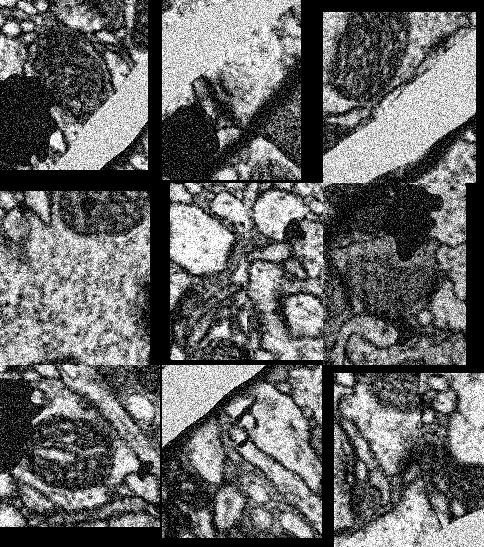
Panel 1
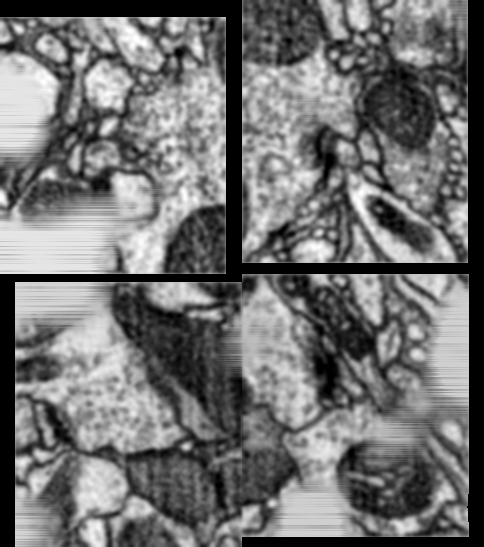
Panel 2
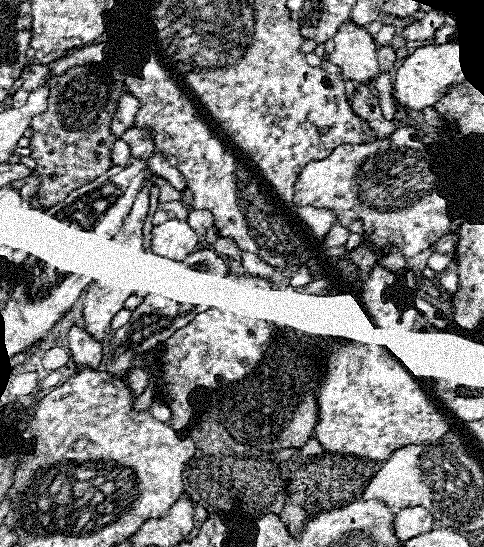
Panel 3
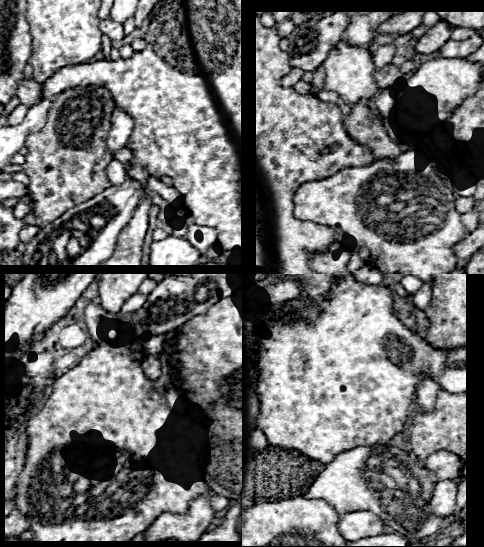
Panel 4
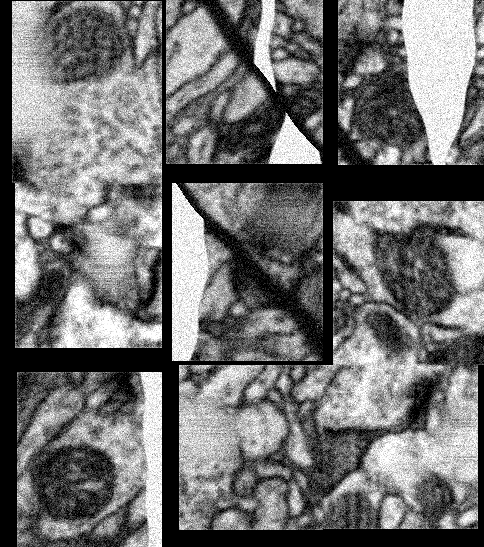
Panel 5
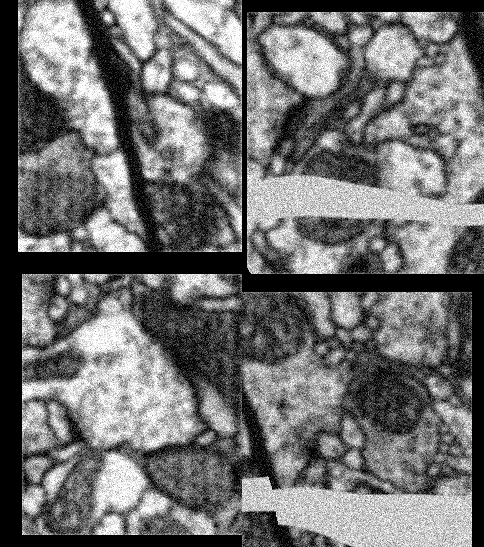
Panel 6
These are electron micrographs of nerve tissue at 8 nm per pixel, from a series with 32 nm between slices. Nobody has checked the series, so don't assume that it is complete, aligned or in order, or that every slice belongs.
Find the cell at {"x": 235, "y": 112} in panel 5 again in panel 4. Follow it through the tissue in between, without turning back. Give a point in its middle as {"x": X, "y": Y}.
{"x": 120, "y": 280}

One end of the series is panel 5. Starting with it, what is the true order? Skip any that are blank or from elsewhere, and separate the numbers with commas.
5, 1, 2, 6, 3, 4

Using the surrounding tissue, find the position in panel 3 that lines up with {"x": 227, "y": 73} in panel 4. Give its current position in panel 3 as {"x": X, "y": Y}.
{"x": 242, "y": 67}

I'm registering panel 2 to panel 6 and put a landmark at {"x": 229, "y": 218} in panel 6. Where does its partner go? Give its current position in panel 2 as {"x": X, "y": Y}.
{"x": 454, "y": 479}

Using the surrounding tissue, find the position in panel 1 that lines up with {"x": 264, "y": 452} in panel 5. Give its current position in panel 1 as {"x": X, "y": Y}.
{"x": 275, "y": 237}

